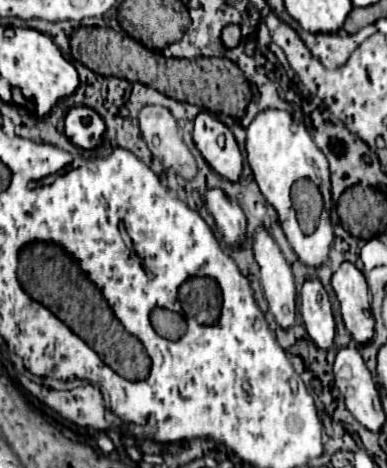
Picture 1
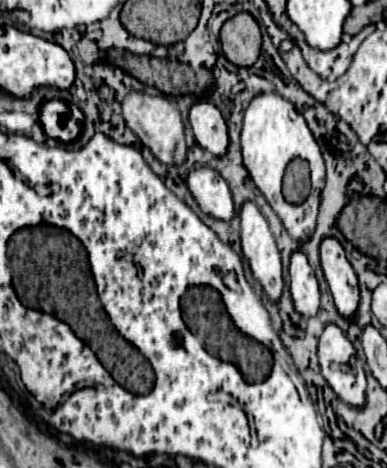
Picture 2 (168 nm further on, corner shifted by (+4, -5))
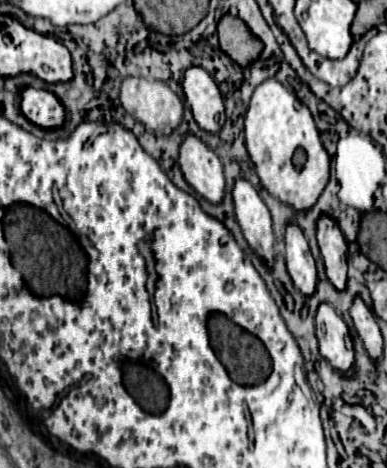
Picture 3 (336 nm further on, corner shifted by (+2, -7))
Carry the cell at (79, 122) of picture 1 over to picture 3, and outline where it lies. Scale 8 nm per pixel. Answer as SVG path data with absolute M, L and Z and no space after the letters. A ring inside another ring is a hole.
M24 88L22 90L22 112L30 122L46 130L62 128L66 122L66 108L48 90Z

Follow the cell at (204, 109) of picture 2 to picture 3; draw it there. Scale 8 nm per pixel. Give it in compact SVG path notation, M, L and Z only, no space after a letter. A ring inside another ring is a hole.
M192 66L184 72L182 86L198 126L210 134L220 132L224 126L226 114L224 114L224 102L222 102L220 90L214 84L212 76L206 70Z

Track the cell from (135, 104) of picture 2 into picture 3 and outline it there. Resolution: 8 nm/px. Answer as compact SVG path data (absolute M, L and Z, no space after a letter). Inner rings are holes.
M126 78L120 88L120 102L124 110L154 136L170 136L182 122L184 104L164 82L154 82L146 78Z

